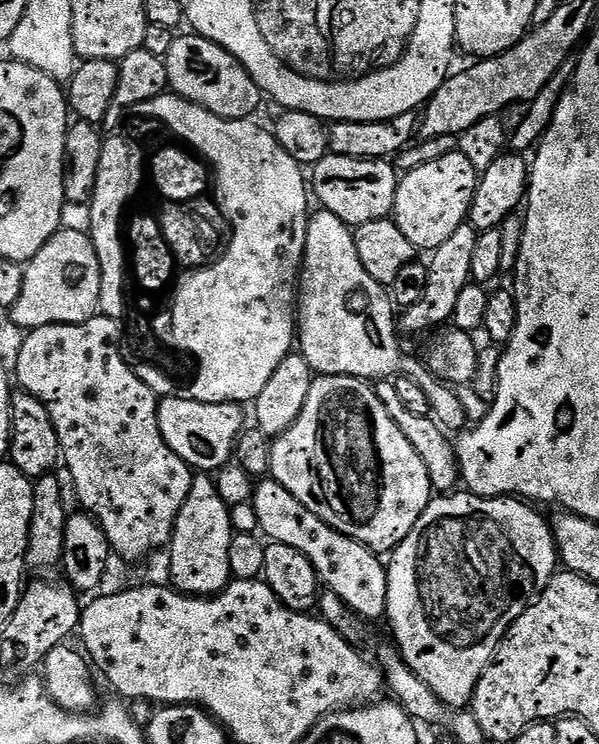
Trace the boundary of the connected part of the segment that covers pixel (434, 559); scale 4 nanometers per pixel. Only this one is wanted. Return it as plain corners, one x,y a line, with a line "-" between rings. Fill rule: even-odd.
457,490
451,494
437,495
426,506
422,518
414,522
414,530
406,534
404,541
390,553
387,561
388,570
388,593
386,594
386,621
392,627
391,639
400,651
409,670
422,680
444,702
452,708
467,709
472,703
472,695
482,678
482,674
491,666
496,658
498,646
504,640
504,635
512,625
523,614
523,612
534,603
544,587
551,582
558,571
558,553
556,551
556,539
552,533
552,525
547,519
543,520
535,512
531,503
520,498
509,498
506,496
477,496
467,490

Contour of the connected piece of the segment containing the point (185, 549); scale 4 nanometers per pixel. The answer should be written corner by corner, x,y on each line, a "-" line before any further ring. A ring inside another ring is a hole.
208,474
193,475
190,494
186,502
182,502
182,510
178,510
178,518
174,522
170,549
172,553
168,556
168,572
172,575
171,587
178,592
183,592
186,596
216,596
227,588
233,579
230,570
230,542
234,533
230,522
230,507
219,496
219,486
217,481

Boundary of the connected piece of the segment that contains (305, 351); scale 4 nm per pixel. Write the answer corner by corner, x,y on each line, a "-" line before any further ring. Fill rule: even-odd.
321,208
313,211
309,215
304,262
298,281
298,348
313,373
379,382
405,371
408,360
402,357
398,320
394,314
396,308
389,291
375,282
362,266
353,229
336,214

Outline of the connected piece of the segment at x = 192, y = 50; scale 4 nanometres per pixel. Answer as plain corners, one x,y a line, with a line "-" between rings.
195,34
177,35
166,57
168,86
183,100
194,102
210,114
218,114
227,120
247,120
258,110
262,102
260,88
250,74
222,46

